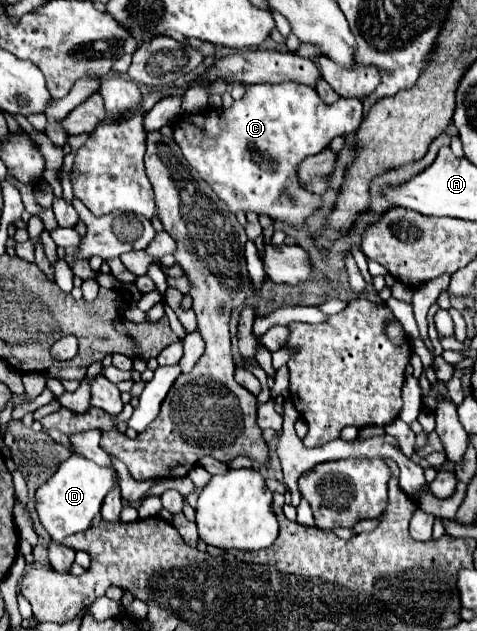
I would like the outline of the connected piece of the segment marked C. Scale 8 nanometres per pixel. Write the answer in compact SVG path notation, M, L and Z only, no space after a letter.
M296 82L282 84L250 84L242 100L230 108L214 108L202 114L182 116L174 122L174 140L188 158L188 164L200 174L200 178L218 194L232 214L256 212L266 214L274 222L304 230L308 218L320 210L322 198L308 192L298 178L298 166L304 158L320 152L332 138L358 130L362 122L362 102L358 98L340 98L336 104L324 104L312 86L300 86Z

